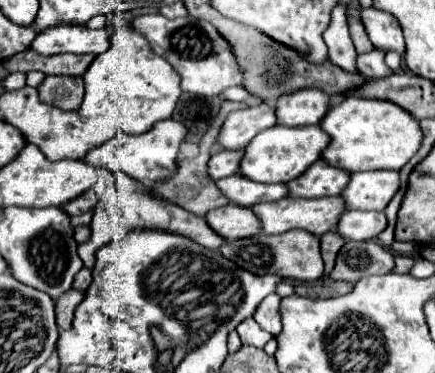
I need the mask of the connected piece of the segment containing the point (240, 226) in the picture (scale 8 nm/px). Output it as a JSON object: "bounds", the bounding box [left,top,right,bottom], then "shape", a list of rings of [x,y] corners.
{"bounds":[207,204,261,240],"shape":[[[227,204],[223,208],[211,210],[207,216],[209,226],[223,236],[225,240],[239,240],[239,238],[249,238],[261,232],[261,222],[253,214],[251,208],[237,206],[237,204]]]}

